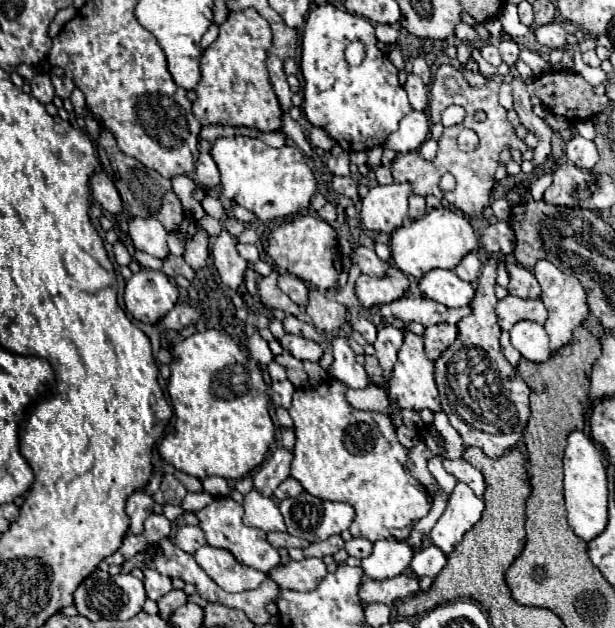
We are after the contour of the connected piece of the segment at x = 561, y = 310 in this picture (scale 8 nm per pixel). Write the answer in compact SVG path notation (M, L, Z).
M540 259L534 265L534 275L542 287L542 303L548 309L548 319L544 323L544 329L550 337L550 349L558 351L560 347L564 347L570 341L572 331L582 325L582 321L588 315L588 303L586 303L586 291L584 287L578 283L578 279L574 279L572 275L564 275L560 269L556 269L552 263L548 263L546 259Z

